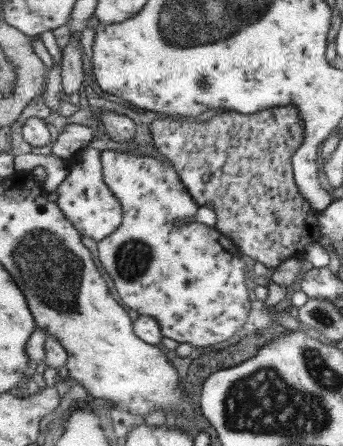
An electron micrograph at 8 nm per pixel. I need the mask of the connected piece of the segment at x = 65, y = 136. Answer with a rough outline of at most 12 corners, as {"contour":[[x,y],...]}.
{"contour":[[68,124],[53,143],[52,155],[71,159],[90,145],[92,129]]}

